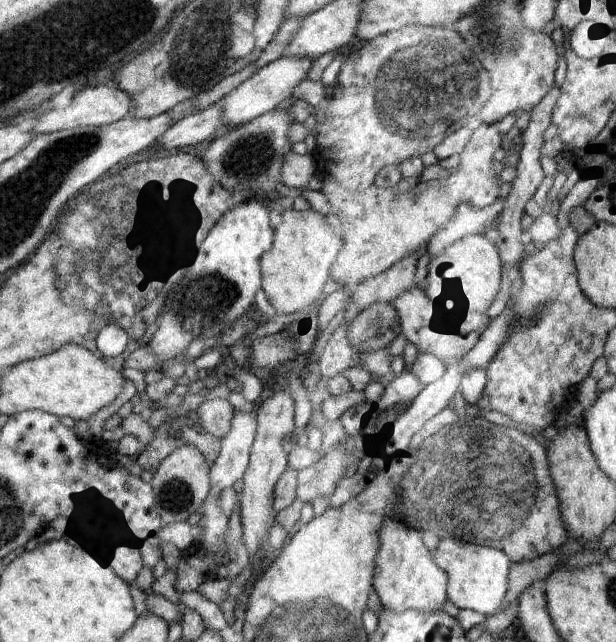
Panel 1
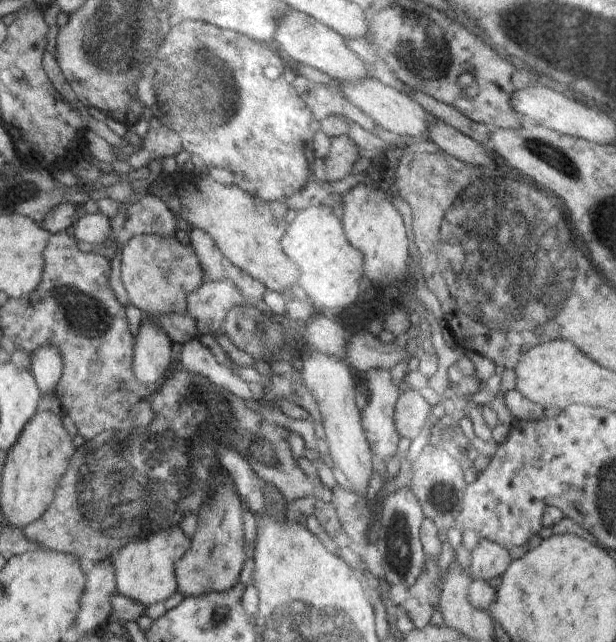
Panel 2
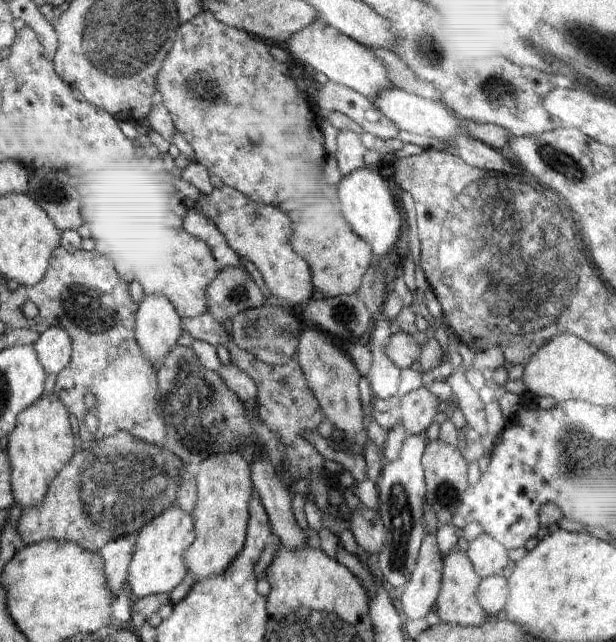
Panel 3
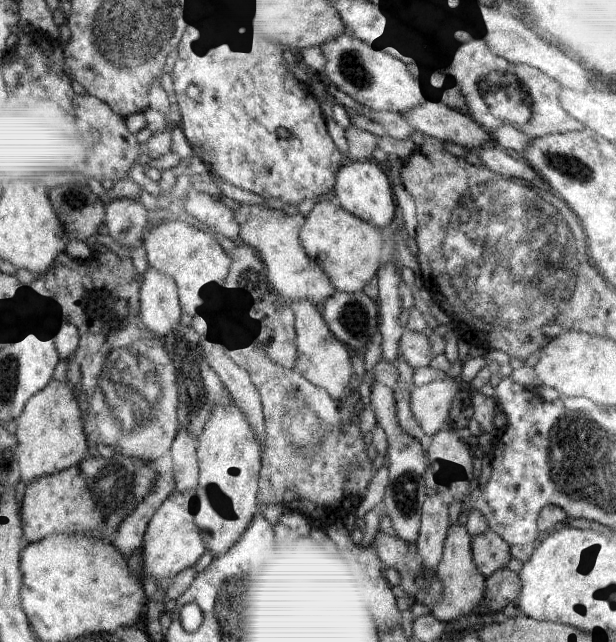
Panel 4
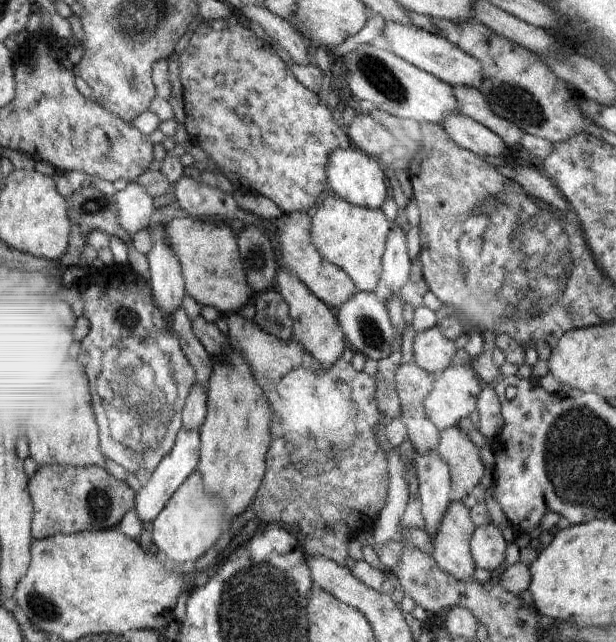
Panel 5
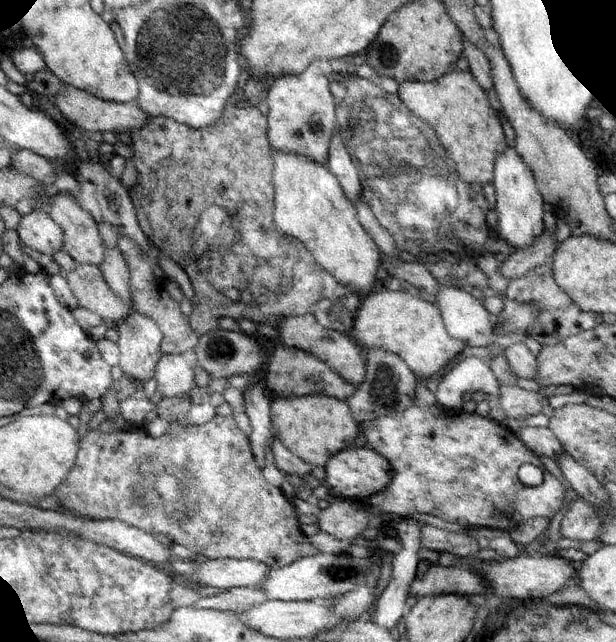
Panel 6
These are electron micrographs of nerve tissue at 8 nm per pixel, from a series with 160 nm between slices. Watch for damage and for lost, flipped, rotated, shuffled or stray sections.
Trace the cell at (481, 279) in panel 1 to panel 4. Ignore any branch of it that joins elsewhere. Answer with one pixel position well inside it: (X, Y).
(191, 256)

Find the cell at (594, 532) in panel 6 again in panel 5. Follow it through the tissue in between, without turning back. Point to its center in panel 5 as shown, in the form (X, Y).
(130, 23)

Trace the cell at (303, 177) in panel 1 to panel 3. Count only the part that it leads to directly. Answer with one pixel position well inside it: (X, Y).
(350, 158)

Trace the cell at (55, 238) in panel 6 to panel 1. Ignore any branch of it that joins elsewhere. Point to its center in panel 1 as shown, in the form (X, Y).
(125, 561)

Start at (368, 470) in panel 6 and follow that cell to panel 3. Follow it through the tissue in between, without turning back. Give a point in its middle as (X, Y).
(364, 199)

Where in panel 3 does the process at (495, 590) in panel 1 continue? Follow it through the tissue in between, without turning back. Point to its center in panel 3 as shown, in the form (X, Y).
(160, 562)

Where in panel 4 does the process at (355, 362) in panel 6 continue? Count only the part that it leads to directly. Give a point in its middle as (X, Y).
(321, 359)

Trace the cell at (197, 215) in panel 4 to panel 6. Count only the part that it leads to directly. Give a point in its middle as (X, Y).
(468, 375)

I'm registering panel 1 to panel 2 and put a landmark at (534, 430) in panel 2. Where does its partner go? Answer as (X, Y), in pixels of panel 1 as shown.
(81, 430)

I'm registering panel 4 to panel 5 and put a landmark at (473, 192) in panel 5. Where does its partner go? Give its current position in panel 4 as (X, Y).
(473, 192)

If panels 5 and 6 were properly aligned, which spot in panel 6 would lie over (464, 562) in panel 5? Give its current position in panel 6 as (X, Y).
(48, 200)

